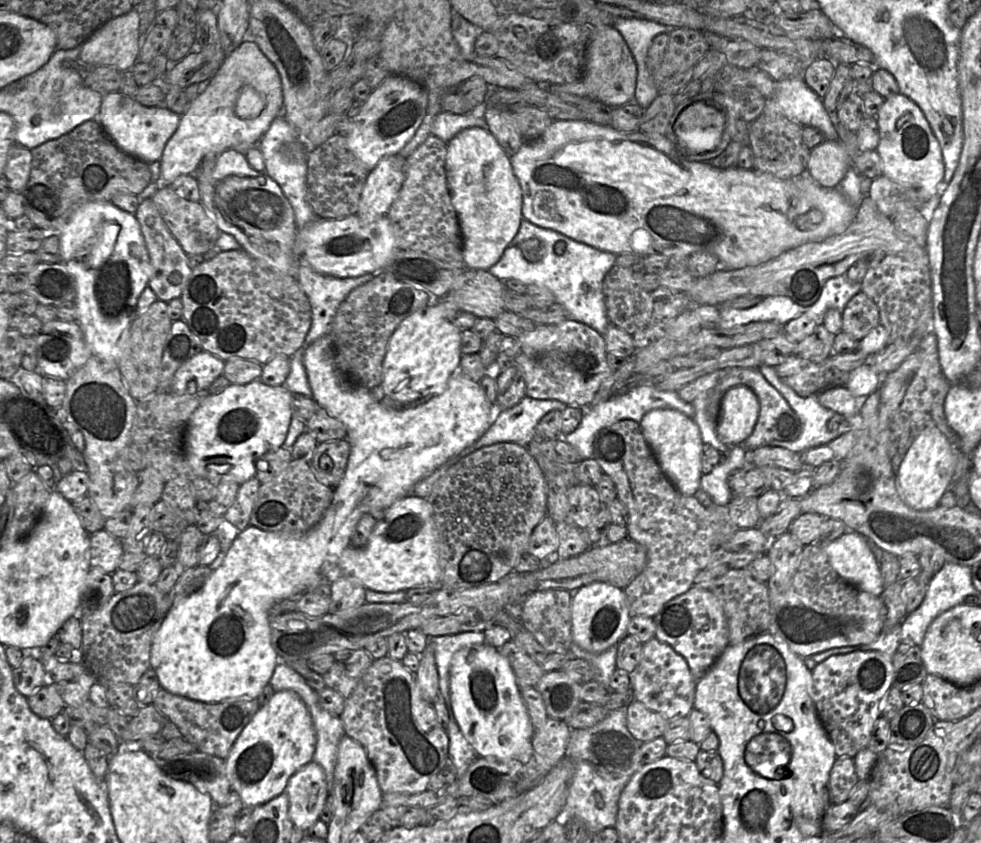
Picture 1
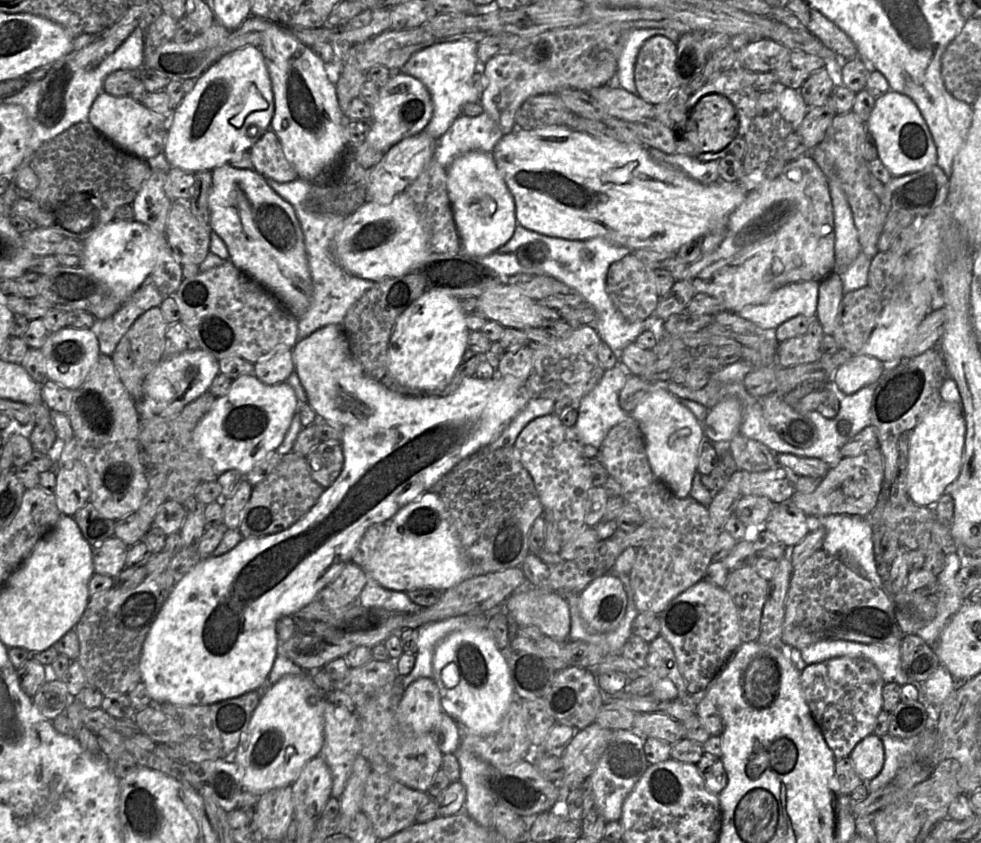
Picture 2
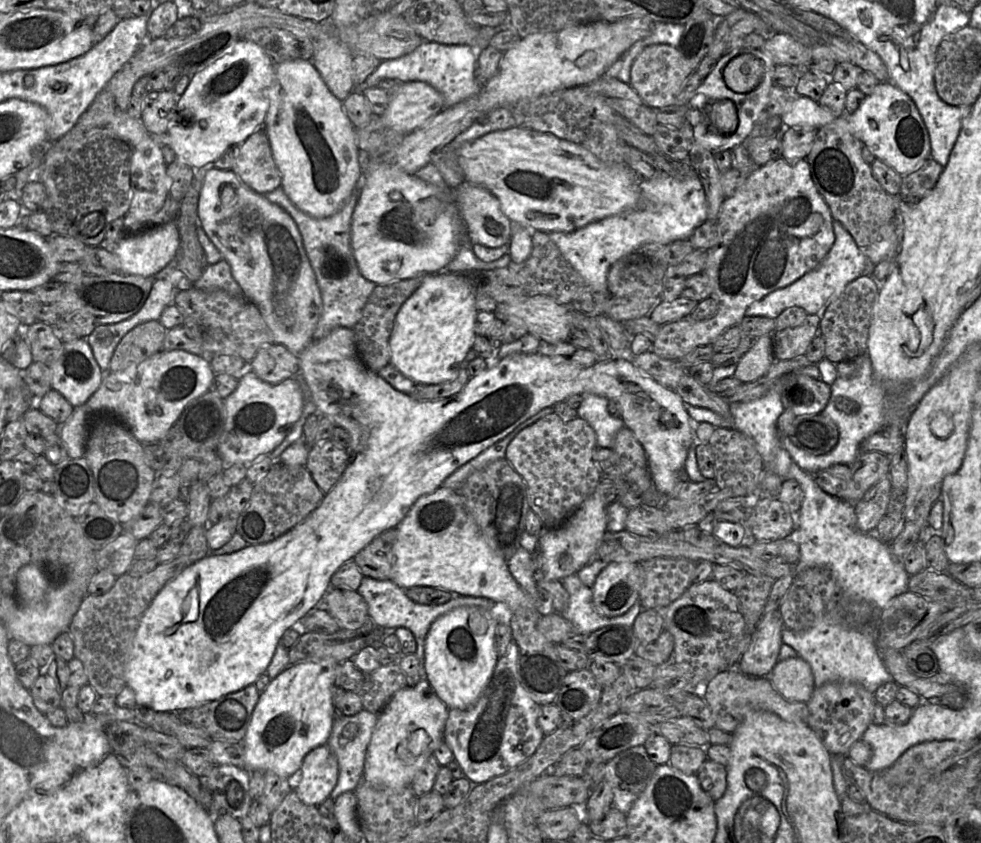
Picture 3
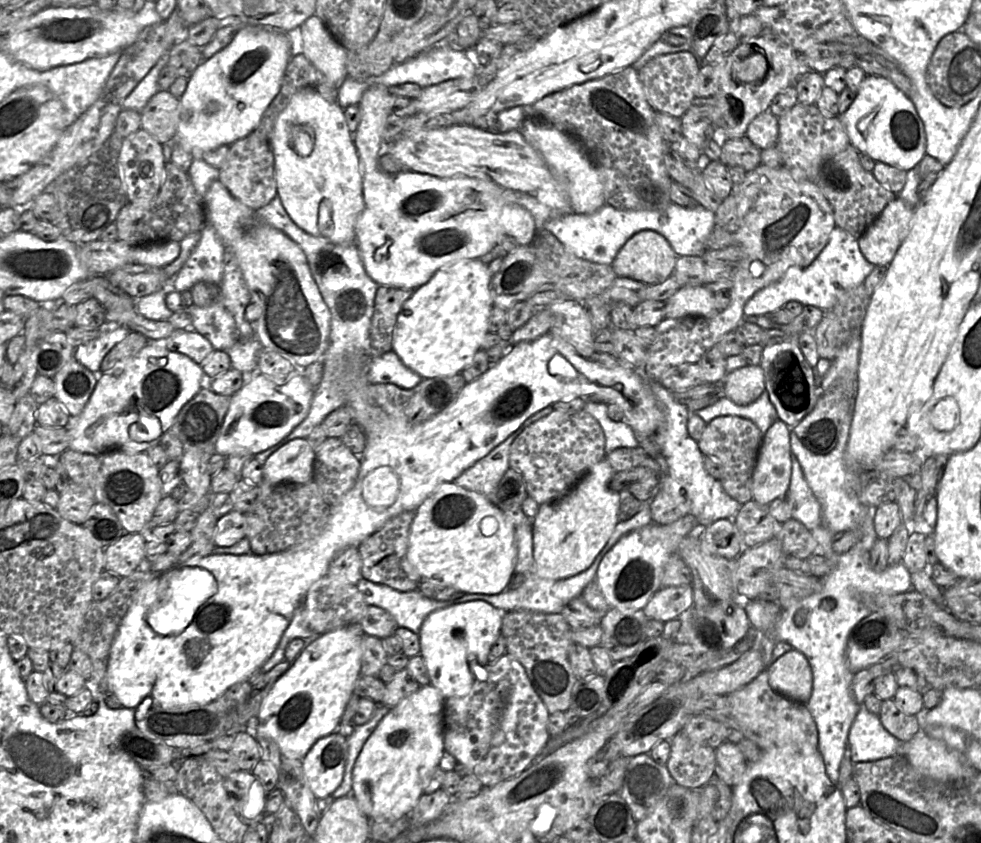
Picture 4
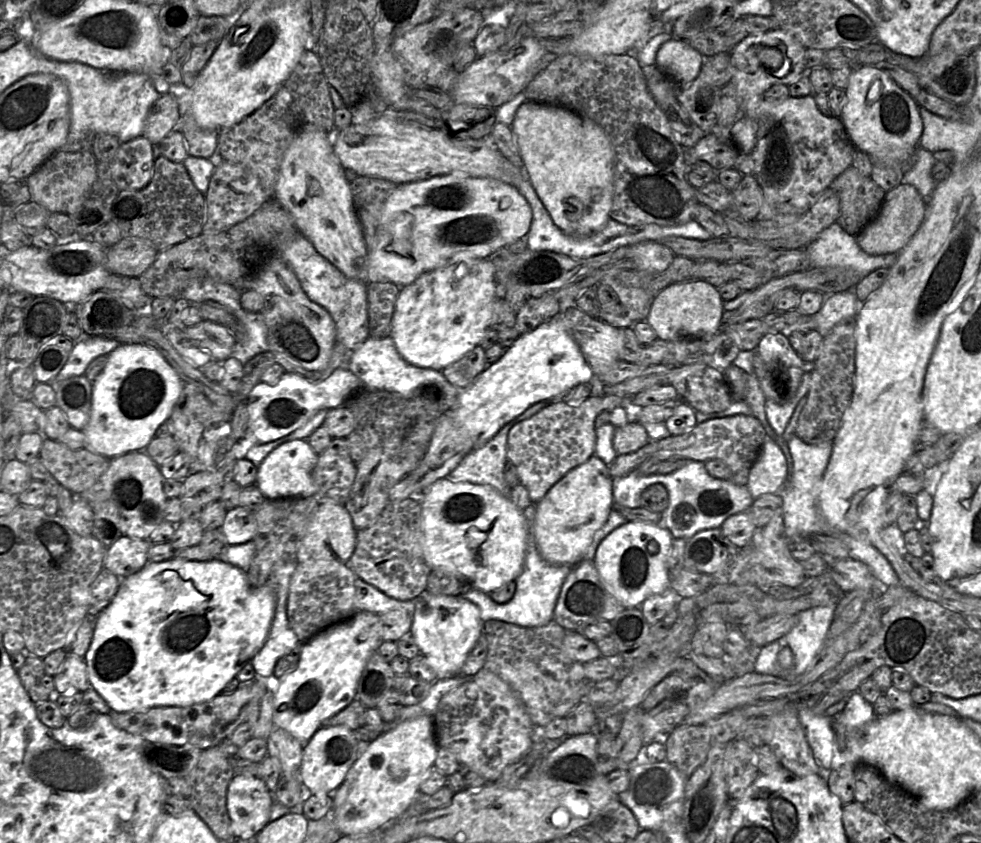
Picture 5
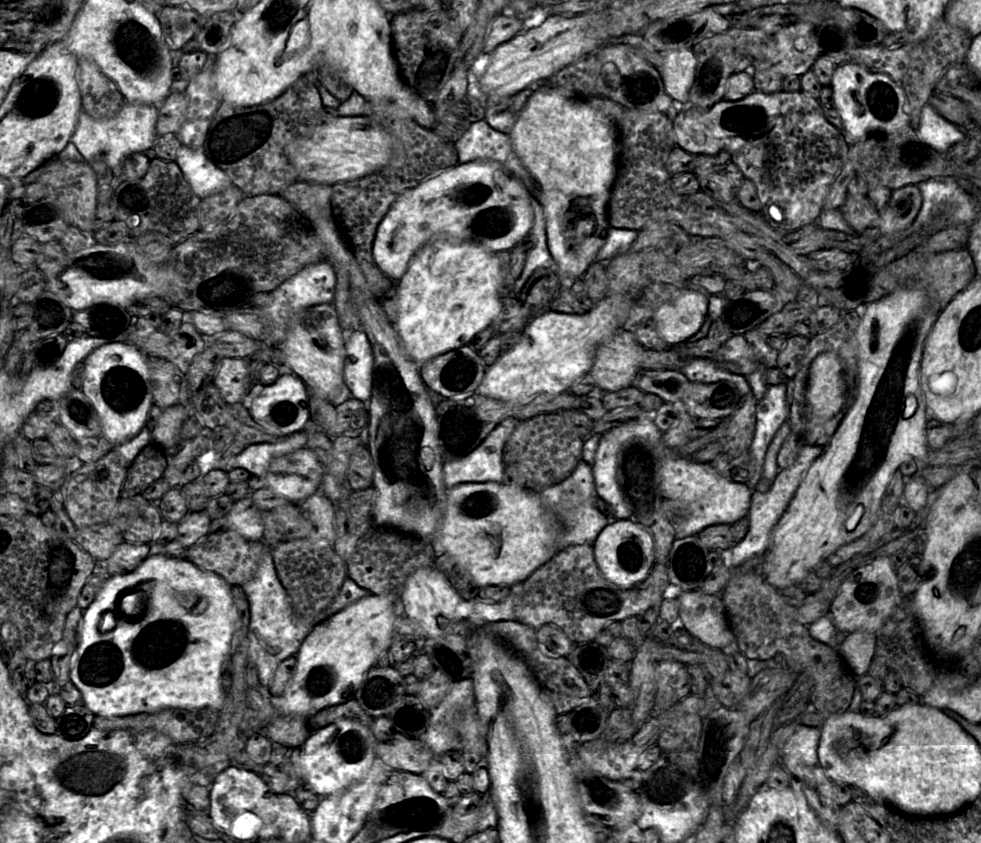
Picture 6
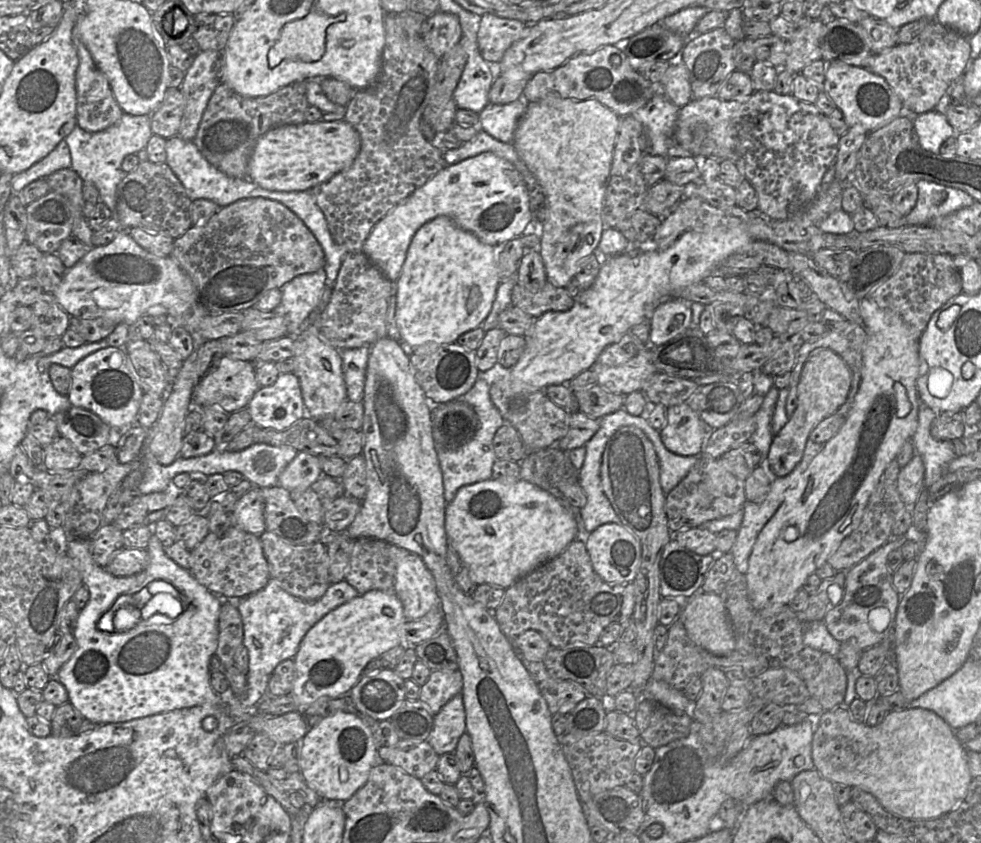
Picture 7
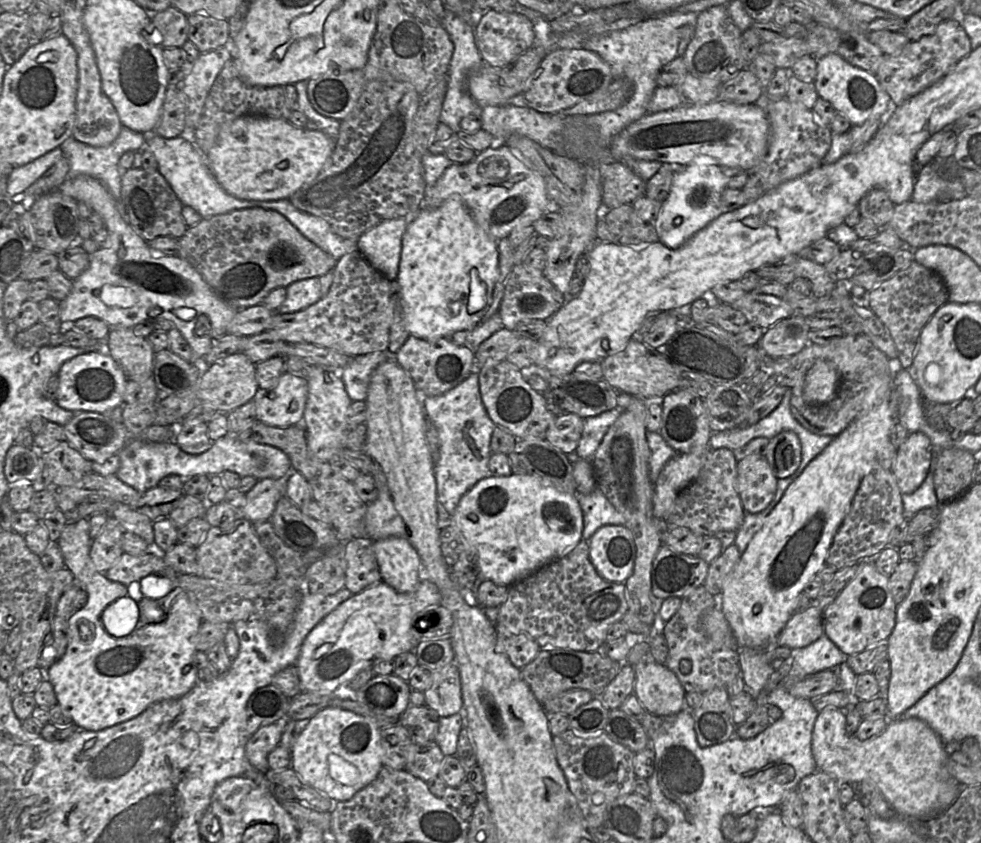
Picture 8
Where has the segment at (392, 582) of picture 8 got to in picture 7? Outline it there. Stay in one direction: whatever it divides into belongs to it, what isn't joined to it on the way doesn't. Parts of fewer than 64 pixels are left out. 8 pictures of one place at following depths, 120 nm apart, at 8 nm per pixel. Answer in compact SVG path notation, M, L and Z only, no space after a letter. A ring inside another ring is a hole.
M413 552L398 562L393 591L402 603L407 620L419 619L439 607L433 575L422 558Z

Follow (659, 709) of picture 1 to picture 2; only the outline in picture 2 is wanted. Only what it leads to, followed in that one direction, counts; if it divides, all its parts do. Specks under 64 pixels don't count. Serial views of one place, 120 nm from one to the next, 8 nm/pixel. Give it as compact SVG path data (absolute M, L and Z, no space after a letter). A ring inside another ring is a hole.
M662 635L649 643L645 668L637 674L645 674L650 677L651 695L659 701L674 700L688 692L674 651Z

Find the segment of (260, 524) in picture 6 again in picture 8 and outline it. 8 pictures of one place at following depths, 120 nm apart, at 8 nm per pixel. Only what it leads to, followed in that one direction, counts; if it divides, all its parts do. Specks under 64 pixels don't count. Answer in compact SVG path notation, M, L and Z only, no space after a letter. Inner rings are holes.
M265 478L258 480L246 493L246 502L239 515L251 523L270 520L277 502L284 496L284 480Z

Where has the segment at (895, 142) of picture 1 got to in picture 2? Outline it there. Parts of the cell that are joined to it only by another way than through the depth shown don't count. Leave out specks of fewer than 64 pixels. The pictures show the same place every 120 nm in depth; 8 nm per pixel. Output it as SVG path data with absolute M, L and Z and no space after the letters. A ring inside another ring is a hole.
M890 89L876 98L866 121L866 129L875 140L877 157L892 177L915 173L936 165L937 151L931 132L920 110L907 95Z

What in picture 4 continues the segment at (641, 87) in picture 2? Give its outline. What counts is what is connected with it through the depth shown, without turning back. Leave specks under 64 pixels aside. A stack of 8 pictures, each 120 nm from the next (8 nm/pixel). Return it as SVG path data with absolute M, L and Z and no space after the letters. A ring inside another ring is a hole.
M691 51L663 54L647 62L638 74L651 106L656 111L681 118L695 98L700 65L700 60Z

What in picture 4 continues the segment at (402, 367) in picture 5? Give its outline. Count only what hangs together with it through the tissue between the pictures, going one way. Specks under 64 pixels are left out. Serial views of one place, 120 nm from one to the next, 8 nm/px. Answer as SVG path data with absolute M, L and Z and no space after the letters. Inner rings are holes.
M393 350L378 357L369 357L365 377L371 384L393 384L403 389L411 389L423 380L405 366Z

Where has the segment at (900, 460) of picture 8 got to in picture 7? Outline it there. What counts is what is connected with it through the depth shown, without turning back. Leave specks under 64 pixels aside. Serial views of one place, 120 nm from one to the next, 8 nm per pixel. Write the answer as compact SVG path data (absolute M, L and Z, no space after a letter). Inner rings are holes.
M915 453L911 461L901 468L897 489L907 506L912 506L918 500L924 489L925 465L922 457Z

